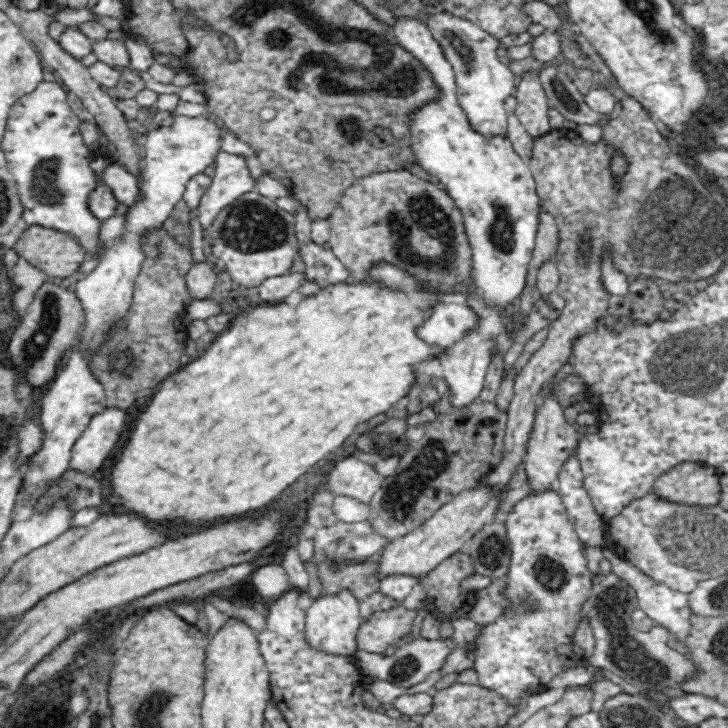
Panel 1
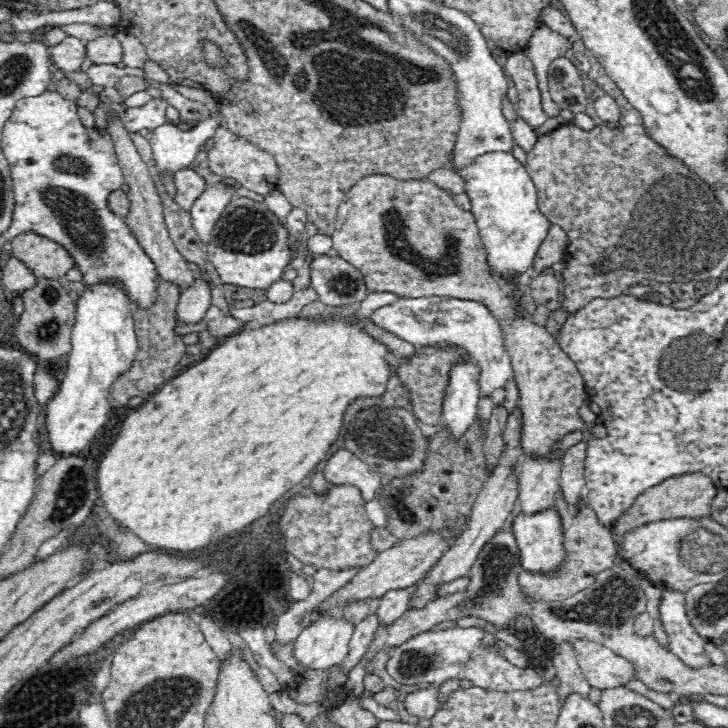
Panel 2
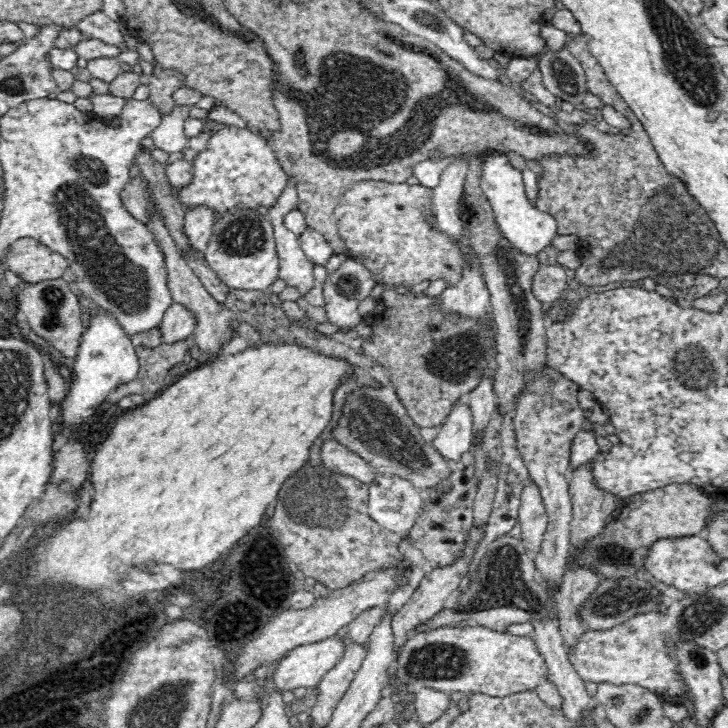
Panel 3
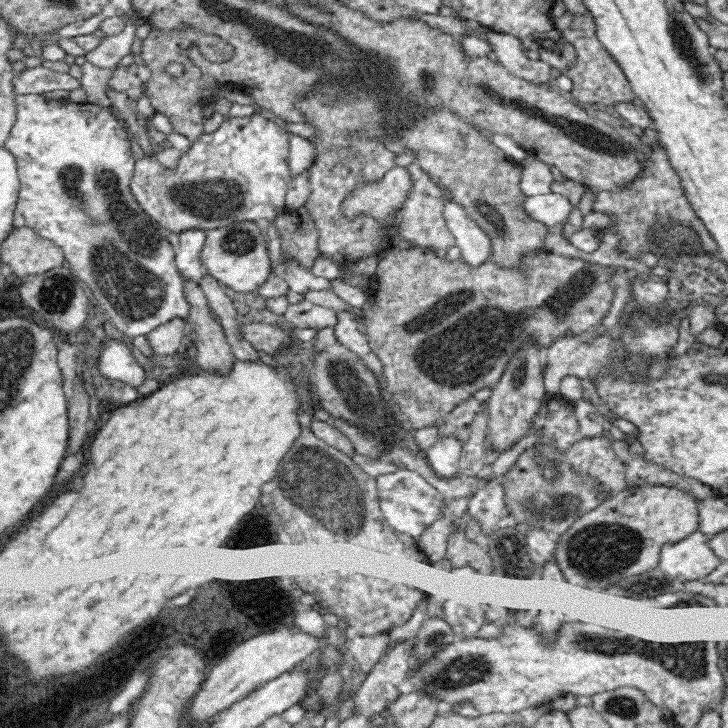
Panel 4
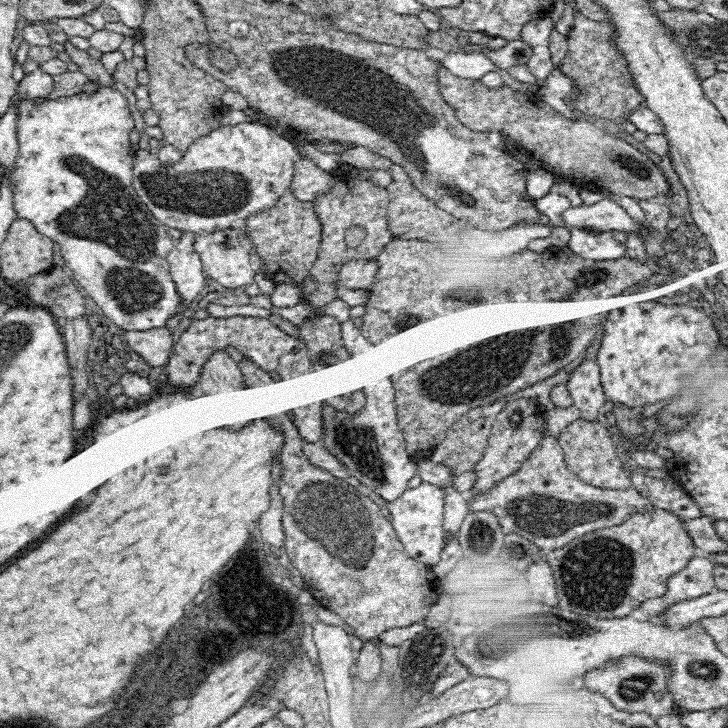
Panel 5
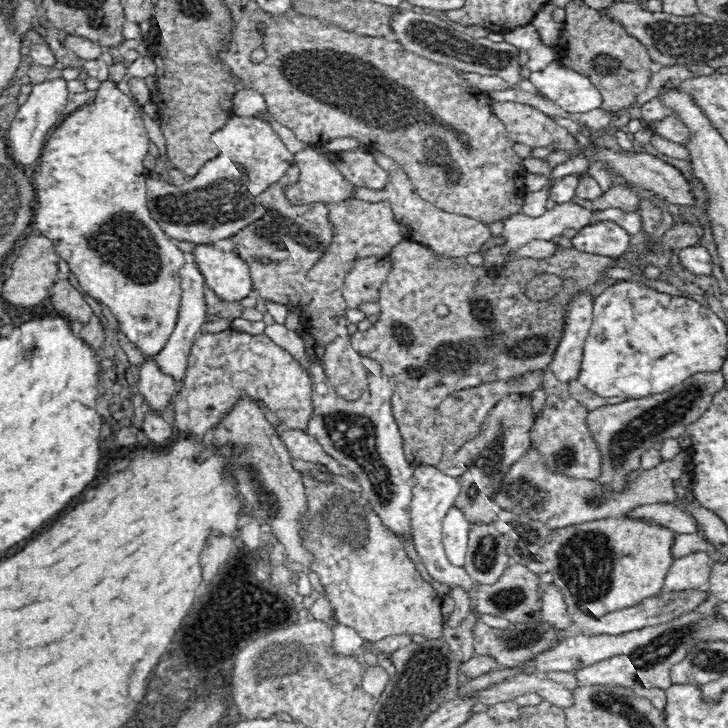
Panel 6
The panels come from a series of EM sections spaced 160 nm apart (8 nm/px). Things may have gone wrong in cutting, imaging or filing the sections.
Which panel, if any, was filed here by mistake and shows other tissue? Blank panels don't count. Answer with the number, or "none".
none

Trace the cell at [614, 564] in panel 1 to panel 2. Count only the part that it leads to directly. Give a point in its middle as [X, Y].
[687, 644]

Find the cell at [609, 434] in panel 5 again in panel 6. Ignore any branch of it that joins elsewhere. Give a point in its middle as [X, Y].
[561, 434]

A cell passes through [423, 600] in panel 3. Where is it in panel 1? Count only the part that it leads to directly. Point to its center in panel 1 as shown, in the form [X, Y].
[670, 223]

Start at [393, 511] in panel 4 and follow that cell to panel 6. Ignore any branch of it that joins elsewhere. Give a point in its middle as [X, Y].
[432, 497]

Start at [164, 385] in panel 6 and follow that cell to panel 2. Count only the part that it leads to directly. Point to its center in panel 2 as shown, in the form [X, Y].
[197, 298]

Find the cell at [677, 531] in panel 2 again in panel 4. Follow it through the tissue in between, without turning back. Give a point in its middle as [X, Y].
[693, 559]

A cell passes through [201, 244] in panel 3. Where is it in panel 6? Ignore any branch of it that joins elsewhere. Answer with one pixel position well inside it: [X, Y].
[173, 359]

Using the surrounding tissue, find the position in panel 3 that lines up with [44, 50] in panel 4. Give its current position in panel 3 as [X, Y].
[44, 52]

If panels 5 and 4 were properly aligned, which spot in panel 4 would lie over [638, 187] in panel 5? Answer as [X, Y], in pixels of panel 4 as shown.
[641, 184]

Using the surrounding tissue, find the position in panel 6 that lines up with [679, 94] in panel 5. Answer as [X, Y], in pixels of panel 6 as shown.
[677, 97]

